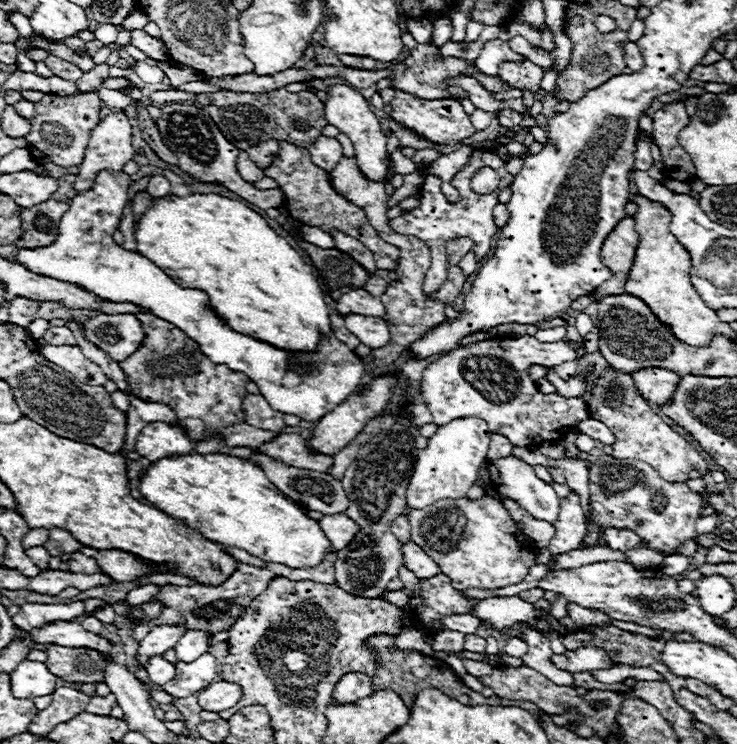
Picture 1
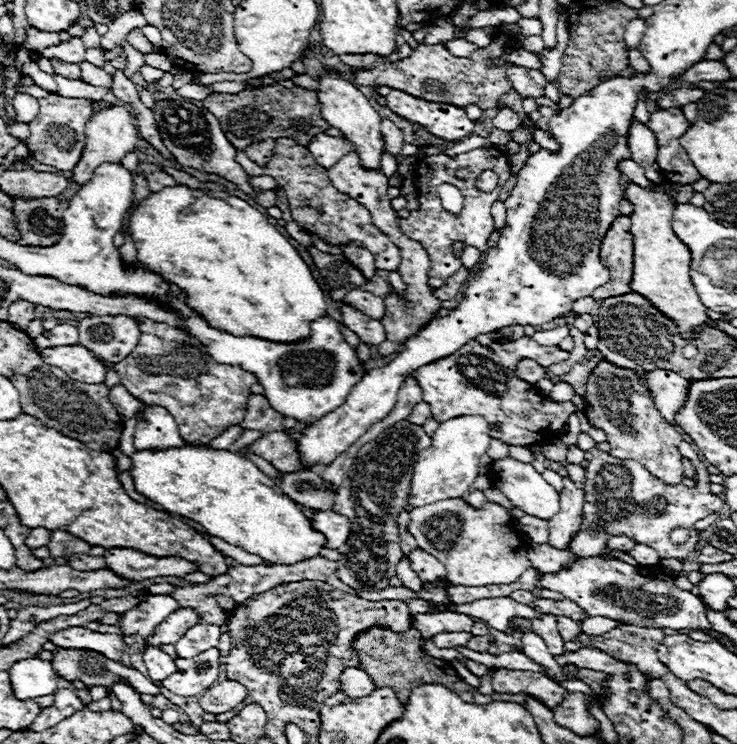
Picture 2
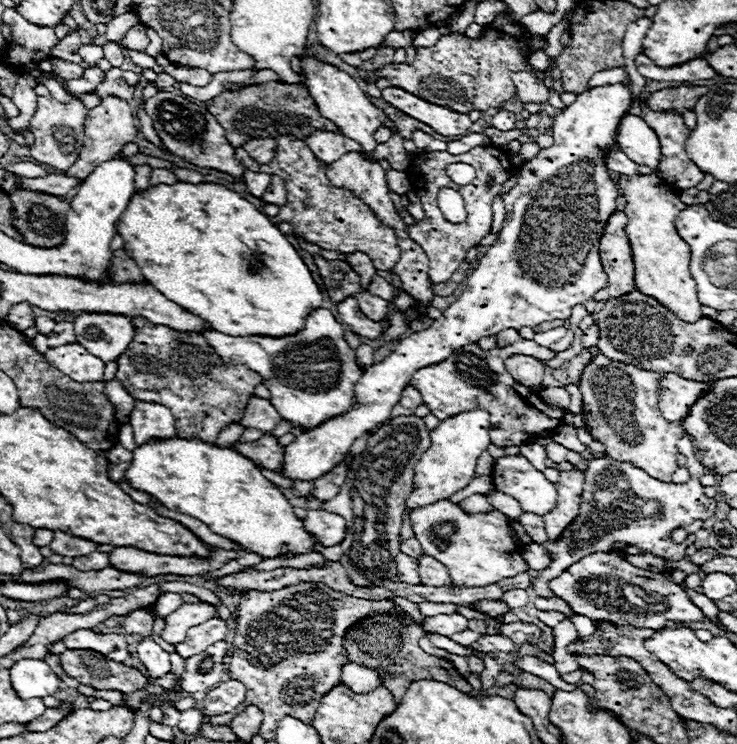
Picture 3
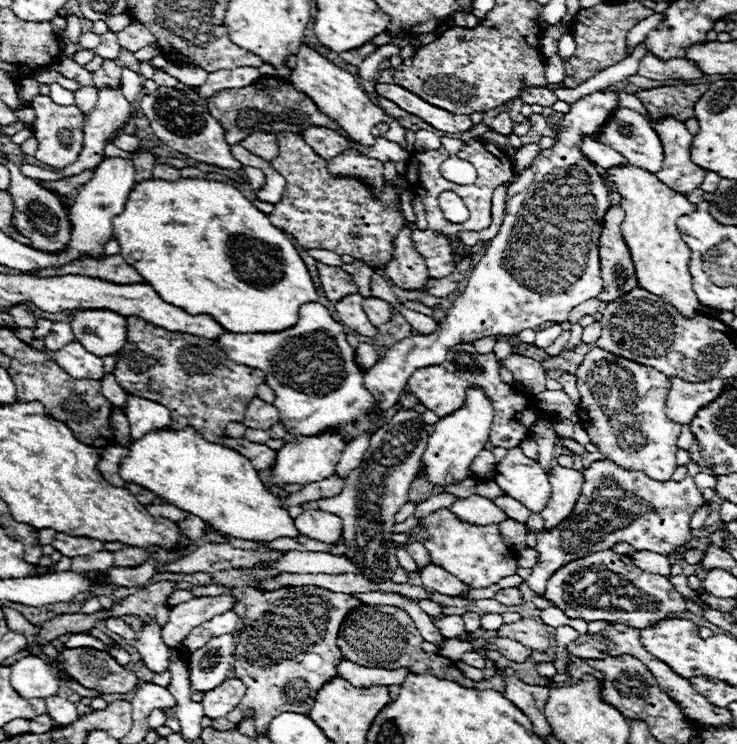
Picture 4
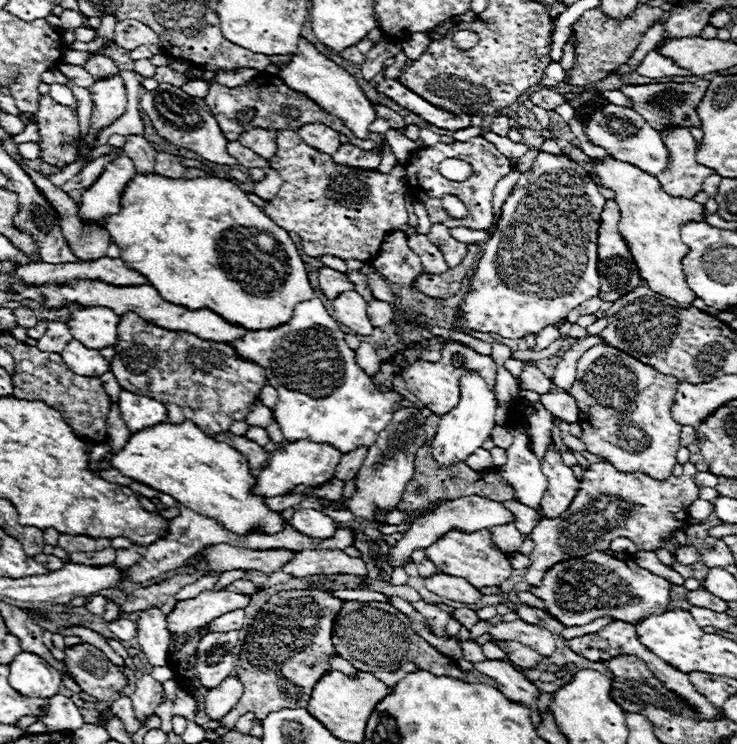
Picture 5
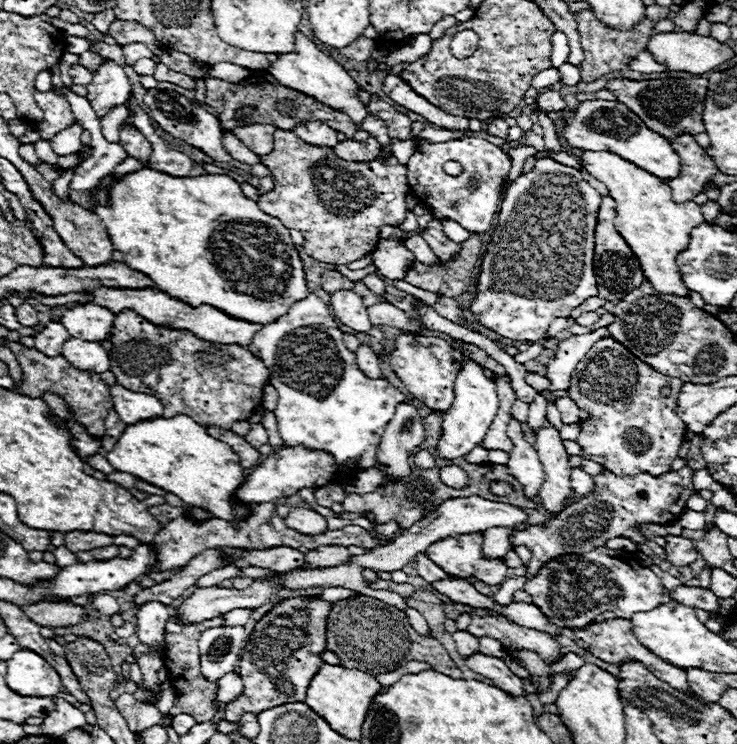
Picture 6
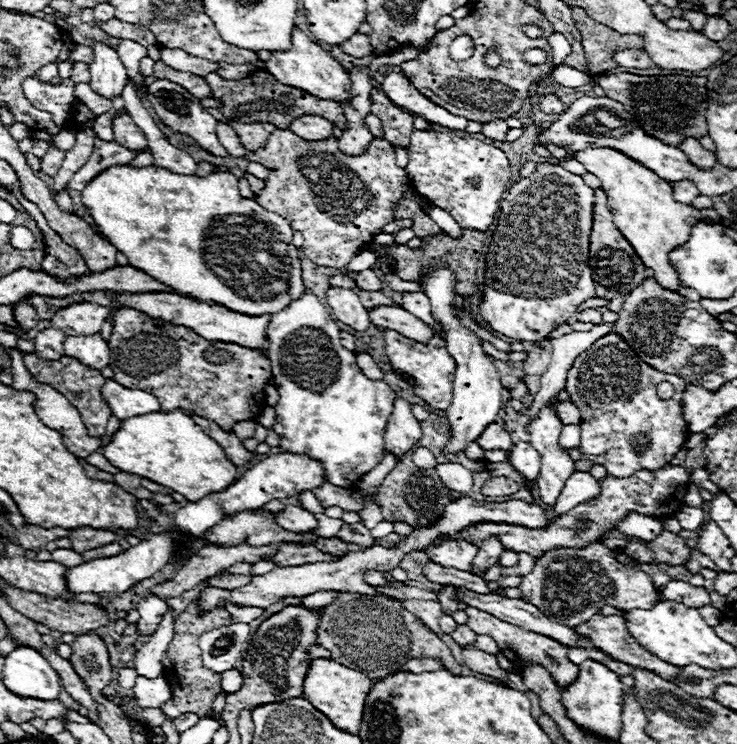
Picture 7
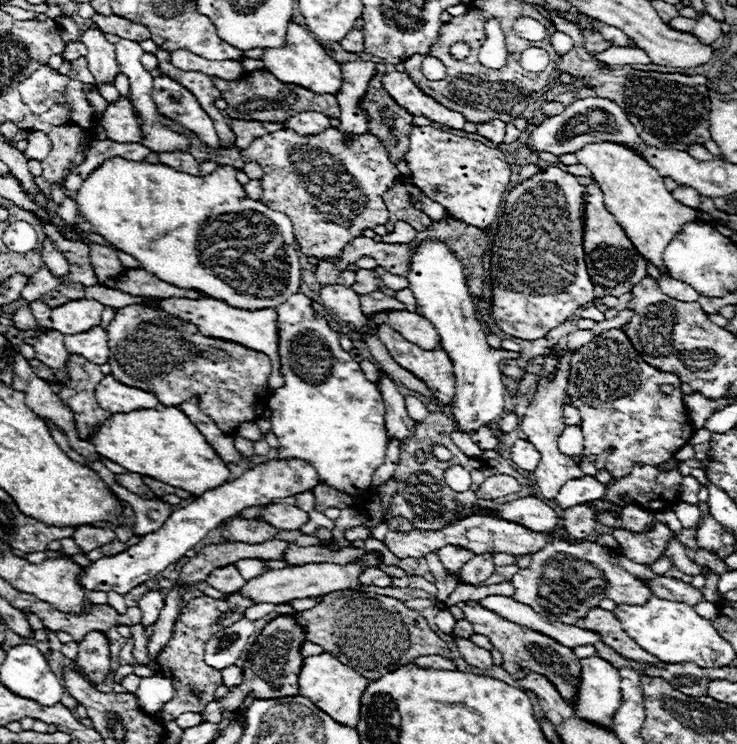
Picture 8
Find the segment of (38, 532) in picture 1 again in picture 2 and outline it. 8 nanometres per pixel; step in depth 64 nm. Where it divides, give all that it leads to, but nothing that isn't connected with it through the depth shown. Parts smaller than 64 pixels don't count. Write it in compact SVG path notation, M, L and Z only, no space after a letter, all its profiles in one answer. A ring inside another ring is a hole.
M34 528L30 534L28 534L28 538L26 538L26 544L28 544L28 548L38 548L38 546L46 546L50 542L50 530L46 530L46 528Z

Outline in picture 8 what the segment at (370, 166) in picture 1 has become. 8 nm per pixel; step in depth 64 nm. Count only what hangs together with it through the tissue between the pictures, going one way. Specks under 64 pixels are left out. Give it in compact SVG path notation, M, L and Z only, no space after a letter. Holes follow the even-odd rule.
M292 24L288 28L286 40L288 44L284 48L264 48L264 68L268 68L268 72L272 72L278 80L284 80L288 84L298 84L316 94L336 96L344 84L340 64L332 56L328 56L328 52L298 24Z

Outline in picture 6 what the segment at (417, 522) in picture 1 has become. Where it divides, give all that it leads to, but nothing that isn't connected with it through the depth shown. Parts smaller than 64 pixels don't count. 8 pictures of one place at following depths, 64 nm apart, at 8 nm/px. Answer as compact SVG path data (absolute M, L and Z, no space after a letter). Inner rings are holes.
M482 532L472 536L448 536L432 544L432 548L426 550L426 556L452 576L474 578L488 586L500 586L506 580L508 566L502 558L484 558L482 544Z

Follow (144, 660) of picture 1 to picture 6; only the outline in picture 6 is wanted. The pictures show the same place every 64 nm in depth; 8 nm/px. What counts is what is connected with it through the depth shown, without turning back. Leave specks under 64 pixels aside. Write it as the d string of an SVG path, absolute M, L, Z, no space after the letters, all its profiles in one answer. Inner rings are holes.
M254 580L254 584L246 590L226 590L220 586L214 588L198 588L190 598L186 598L178 606L176 618L182 624L200 624L204 620L212 620L230 612L232 608L256 608L270 600L270 594L276 588L270 582Z

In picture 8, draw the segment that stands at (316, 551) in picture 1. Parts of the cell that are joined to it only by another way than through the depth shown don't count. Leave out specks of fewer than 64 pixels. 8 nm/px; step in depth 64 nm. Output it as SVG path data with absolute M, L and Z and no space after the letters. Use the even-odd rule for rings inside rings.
M178 408L114 414L100 426L98 434L90 436L90 440L100 456L120 464L128 472L150 476L158 482L182 488L194 498L230 480L230 468ZM270 504L270 508L260 514L260 518L280 530L300 530L300 526L310 520L304 510L292 504Z

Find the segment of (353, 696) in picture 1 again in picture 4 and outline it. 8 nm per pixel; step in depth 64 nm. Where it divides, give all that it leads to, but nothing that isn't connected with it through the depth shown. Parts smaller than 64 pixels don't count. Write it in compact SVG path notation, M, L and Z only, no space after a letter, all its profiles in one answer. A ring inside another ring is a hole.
M342 660L338 664L338 672L344 680L348 680L356 688L370 688L370 686L390 686L390 684L402 684L408 676L406 668L400 670L384 670L384 668L364 668L358 664L352 664L348 660Z

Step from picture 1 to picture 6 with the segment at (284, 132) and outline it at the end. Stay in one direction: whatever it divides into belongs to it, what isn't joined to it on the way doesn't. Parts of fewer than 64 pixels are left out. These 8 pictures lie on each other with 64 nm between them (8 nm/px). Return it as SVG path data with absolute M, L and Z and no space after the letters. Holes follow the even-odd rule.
M256 70L252 72L252 76L236 84L216 80L216 78L206 78L206 104L216 110L216 118L220 120L220 126L230 132L236 126L248 126L248 124L272 124L280 130L292 130L296 124L302 124L304 120L322 120L328 126L336 128L338 132L346 134L346 138L350 140L358 138L356 128L348 116L320 104L312 96L306 96L302 92L278 84L276 78L266 70Z

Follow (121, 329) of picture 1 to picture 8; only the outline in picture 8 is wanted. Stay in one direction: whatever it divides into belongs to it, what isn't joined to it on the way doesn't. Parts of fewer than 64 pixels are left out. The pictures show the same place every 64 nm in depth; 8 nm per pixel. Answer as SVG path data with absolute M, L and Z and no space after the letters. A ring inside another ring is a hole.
M72 300L52 310L52 328L62 334L88 332L102 320L104 306L96 300Z

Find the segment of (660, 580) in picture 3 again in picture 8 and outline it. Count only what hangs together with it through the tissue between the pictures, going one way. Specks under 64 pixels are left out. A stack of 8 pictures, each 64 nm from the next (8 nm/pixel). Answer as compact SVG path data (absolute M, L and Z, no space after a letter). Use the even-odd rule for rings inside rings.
M554 540L540 552L532 554L532 564L512 576L516 588L514 600L536 608L548 620L562 620L564 624L576 624L578 618L588 616L594 606L602 600L612 600L616 604L646 604L652 596L650 588L638 576L626 572L616 562L616 552L600 546L598 542L564 542Z

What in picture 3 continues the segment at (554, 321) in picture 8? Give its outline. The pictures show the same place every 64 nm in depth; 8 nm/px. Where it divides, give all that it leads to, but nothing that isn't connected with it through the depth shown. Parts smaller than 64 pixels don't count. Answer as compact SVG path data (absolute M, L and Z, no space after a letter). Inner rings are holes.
M620 82L620 84L598 86L580 94L574 104L570 104L556 118L552 118L554 146L540 150L538 156L522 164L518 174L518 184L504 196L504 204L508 210L504 228L498 232L496 244L490 246L484 258L478 260L478 268L468 276L462 296L444 312L442 318L432 320L430 328L406 336L394 346L392 354L386 360L364 370L364 376L356 384L356 392L354 392L356 400L348 412L338 414L322 422L320 426L298 434L296 440L288 444L288 456L282 468L282 474L286 478L316 480L322 474L330 472L332 466L350 450L356 438L360 438L372 426L384 422L390 416L390 410L400 400L400 392L410 382L416 370L438 364L440 360L446 360L454 350L462 348L464 344L478 342L482 336L498 334L506 328L520 330L524 326L534 328L550 320L566 320L570 318L572 306L586 302L600 288L608 284L608 276L600 262L598 244L608 224L608 218L616 212L616 198L620 196L620 192L618 192L618 182L606 168L606 152L618 150L618 144L616 144L618 124L630 108L632 108L630 88Z

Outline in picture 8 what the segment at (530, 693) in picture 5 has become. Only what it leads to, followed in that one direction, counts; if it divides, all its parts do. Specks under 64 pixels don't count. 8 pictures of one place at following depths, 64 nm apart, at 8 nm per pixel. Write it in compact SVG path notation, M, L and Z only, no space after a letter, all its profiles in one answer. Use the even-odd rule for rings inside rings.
M454 638L454 642L456 642L456 646L458 646L462 658L464 658L470 666L480 668L480 670L490 670L490 668L494 666L492 654L490 654L488 650L478 648L478 646L472 644L470 640L462 640L462 638Z

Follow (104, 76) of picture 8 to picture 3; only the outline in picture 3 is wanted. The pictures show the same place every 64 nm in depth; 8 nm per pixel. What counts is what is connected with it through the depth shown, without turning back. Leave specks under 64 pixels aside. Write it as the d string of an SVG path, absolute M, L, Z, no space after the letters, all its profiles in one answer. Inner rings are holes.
M116 96L104 98L100 106L88 112L86 122L84 122L84 148L80 152L80 160L76 160L74 168L68 168L66 174L78 180L86 180L100 162L116 158L128 142L136 142L136 134L138 130L134 126L134 114L132 114L130 104ZM19 162L15 164L7 164L4 169L13 174L35 178L45 176L47 172L43 170L40 165L31 162Z

